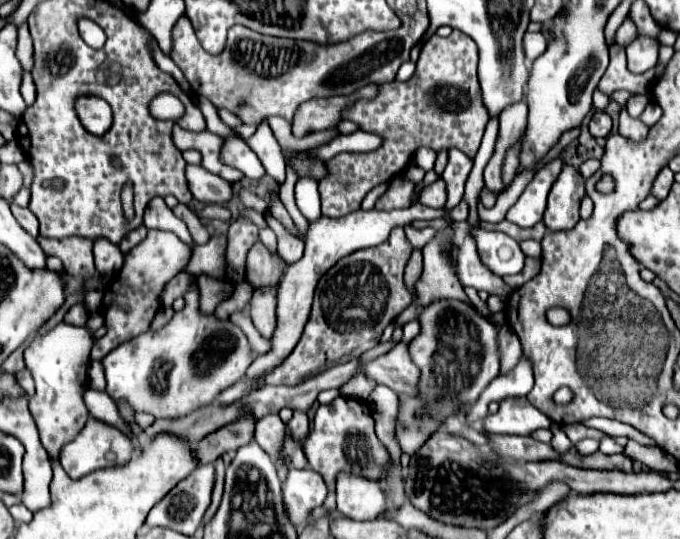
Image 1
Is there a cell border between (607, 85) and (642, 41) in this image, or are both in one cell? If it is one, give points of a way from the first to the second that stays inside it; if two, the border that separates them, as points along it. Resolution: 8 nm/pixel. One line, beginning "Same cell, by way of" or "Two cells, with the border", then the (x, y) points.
Two cells, with the border (625, 47), (626, 63), (629, 72), (638, 75), (644, 74), (645, 72), (647, 72), (647, 70), (653, 69), (658, 64)

